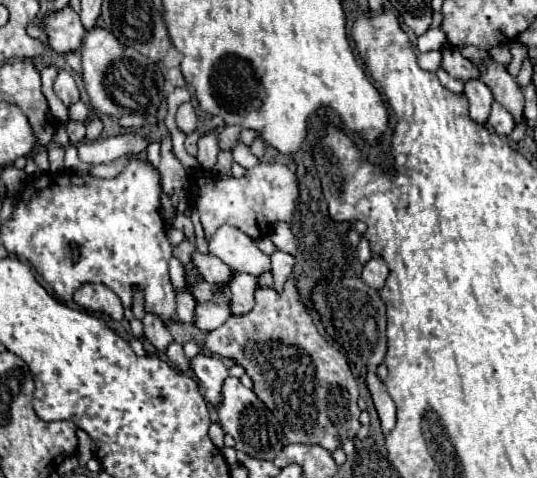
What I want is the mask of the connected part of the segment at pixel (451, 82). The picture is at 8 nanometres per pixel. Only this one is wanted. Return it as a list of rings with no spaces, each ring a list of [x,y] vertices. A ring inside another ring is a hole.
[[[437,70],[437,76],[439,76],[441,84],[443,84],[447,90],[451,90],[451,92],[455,92],[455,94],[463,94],[463,82],[459,82],[457,78],[449,76],[445,70]]]

